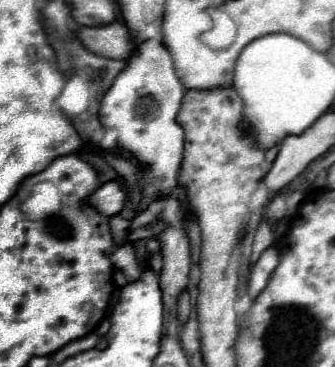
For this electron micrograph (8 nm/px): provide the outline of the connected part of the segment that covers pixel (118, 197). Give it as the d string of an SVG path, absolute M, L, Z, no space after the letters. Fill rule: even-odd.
M108 181L104 185L100 185L100 189L96 189L96 193L92 193L92 197L88 197L88 205L92 205L98 213L112 217L116 213L120 213L120 209L124 207L124 191L116 181Z

